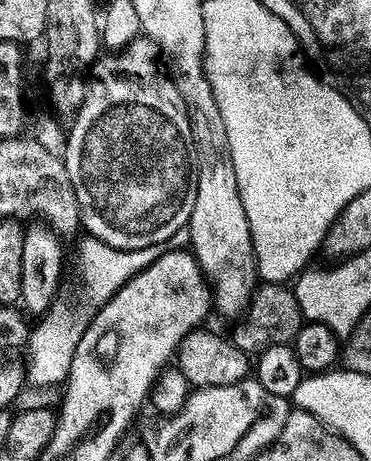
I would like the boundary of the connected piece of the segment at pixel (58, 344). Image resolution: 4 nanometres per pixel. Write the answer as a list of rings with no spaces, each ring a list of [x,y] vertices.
[[[179,235],[165,236],[162,241],[164,246],[161,246],[160,243],[155,243],[152,246],[132,250],[115,249],[114,246],[108,246],[106,241],[100,237],[99,239],[96,237],[82,238],[76,245],[76,273],[80,276],[80,298],[76,301],[77,314],[70,306],[58,305],[59,303],[53,304],[51,308],[43,314],[42,320],[44,320],[44,322],[42,322],[37,329],[35,326],[30,333],[30,346],[32,345],[31,372],[44,373],[49,369],[52,373],[60,373],[60,375],[67,374],[68,366],[72,363],[72,348],[79,343],[81,335],[84,334],[84,326],[87,322],[91,321],[92,314],[104,306],[106,302],[135,275],[135,273],[141,273],[146,267],[150,267],[150,263],[157,261],[166,250],[170,253],[178,251],[179,249],[187,250],[190,245],[189,238],[184,235],[181,235],[181,237],[178,236]]]

